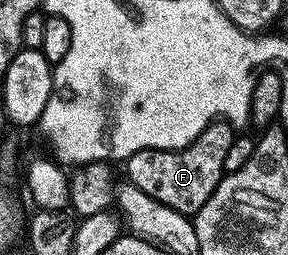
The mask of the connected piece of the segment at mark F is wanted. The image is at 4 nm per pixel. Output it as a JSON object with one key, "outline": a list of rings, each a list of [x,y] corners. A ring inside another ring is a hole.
{"outline":[[[218,120],[188,150],[139,152],[128,160],[128,181],[135,188],[139,188],[139,192],[147,192],[147,196],[159,200],[159,204],[167,204],[167,208],[175,208],[175,212],[180,214],[195,216],[205,207],[207,200],[215,196],[219,184],[225,178],[227,152],[231,152],[234,137],[234,127],[228,121]]]}

